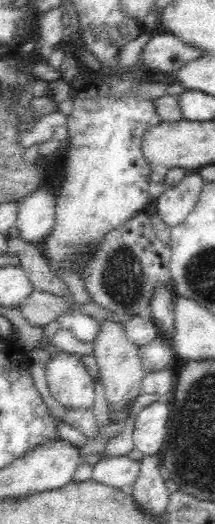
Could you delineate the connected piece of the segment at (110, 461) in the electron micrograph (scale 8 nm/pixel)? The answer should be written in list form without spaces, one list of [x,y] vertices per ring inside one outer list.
[[[103,455],[92,467],[94,481],[121,489],[133,486],[140,471],[140,461],[131,460],[127,455]]]

